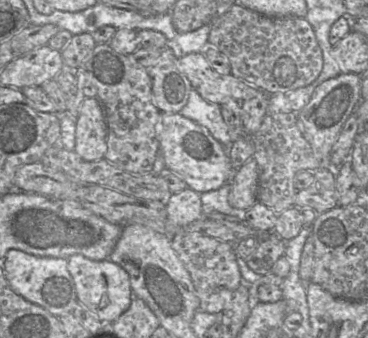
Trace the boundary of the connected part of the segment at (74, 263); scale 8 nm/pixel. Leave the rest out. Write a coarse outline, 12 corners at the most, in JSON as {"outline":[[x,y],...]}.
{"outline":[[67,259],[78,302],[114,322],[134,297],[109,259]]}

